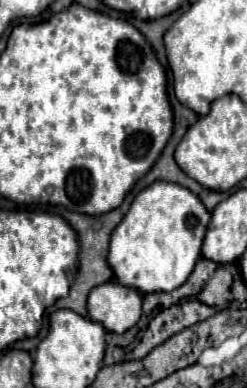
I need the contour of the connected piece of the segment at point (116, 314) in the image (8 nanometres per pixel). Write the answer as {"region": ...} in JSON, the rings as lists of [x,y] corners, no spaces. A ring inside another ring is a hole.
{"region":[[[114,280],[96,286],[88,296],[88,316],[108,332],[126,332],[142,314],[142,294]]]}

